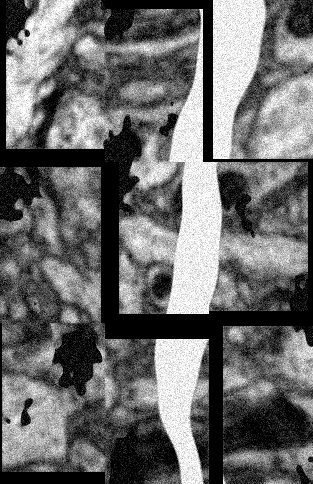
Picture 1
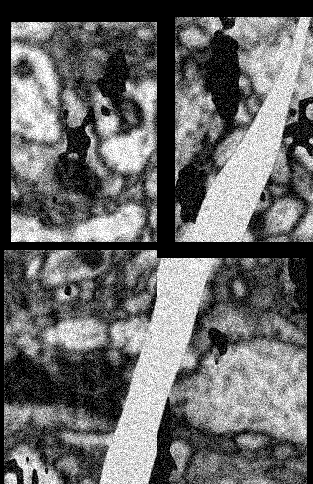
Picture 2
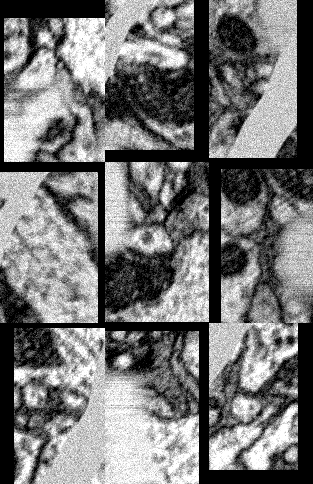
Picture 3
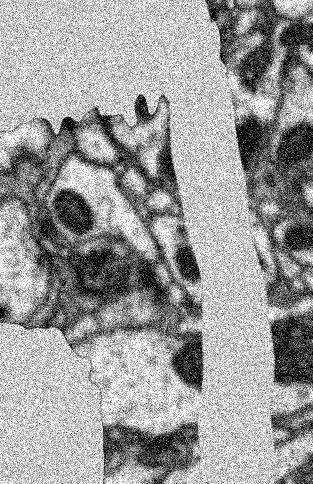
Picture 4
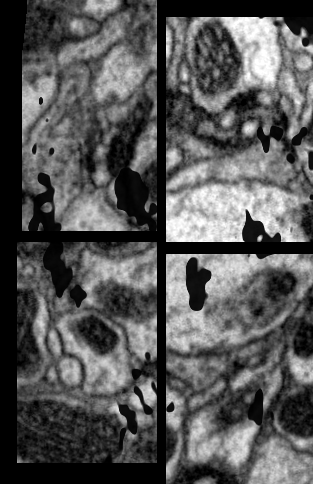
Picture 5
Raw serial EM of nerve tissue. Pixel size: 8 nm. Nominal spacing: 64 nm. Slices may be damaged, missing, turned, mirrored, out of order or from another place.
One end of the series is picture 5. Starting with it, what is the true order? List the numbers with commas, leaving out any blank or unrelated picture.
5, 4, 3, 2, 1

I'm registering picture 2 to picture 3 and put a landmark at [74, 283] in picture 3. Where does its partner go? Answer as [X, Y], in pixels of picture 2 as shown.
[276, 39]

